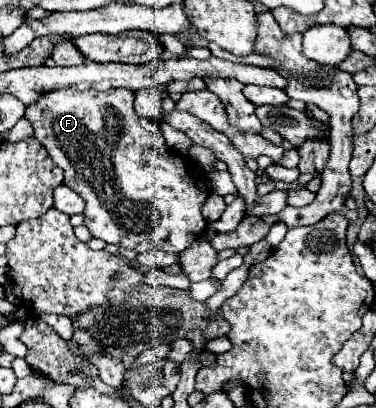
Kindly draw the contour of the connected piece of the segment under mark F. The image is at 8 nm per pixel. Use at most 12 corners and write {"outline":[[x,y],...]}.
{"outline":[[129,89],[25,107],[93,237],[183,253],[207,175]]}

